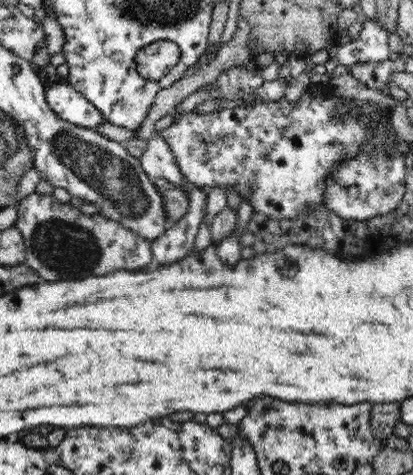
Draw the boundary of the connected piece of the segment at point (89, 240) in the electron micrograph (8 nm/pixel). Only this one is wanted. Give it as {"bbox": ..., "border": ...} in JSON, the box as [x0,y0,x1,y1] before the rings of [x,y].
{"bbox":[16,193,151,281],"border":[[[29,193],[16,205],[16,227],[24,238],[26,259],[23,267],[33,271],[40,281],[75,281],[95,275],[107,275],[115,269],[141,269],[151,261],[151,243],[130,231],[117,221],[95,212],[92,216],[85,215],[73,202],[60,203],[52,194]]]}

